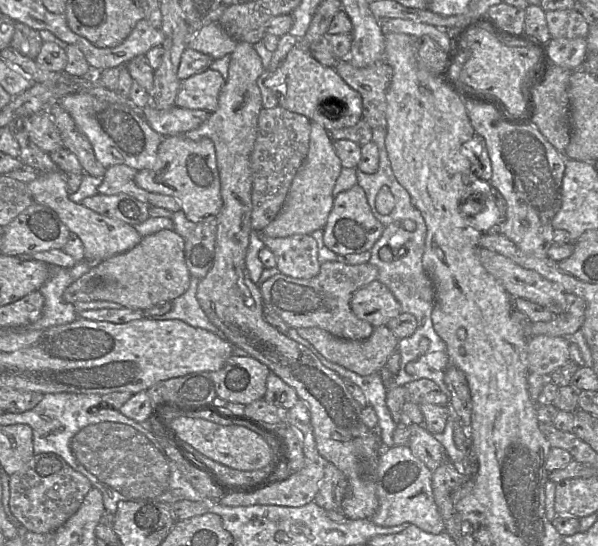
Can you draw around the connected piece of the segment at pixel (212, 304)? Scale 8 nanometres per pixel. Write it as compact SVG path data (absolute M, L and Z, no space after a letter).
M238 42L230 57L229 76L219 94L217 109L210 113L201 126L183 134L194 141L206 137L214 143L222 197L222 207L217 215L213 264L206 276L198 283L196 298L209 321L222 331L224 338L235 349L240 349L247 355L265 364L272 373L296 390L299 399L306 403L310 411L311 424L319 453L328 462L340 469L348 480L348 493L342 500L341 511L349 519L370 519L379 506L376 492L377 469L380 456L384 450L378 427L377 429L370 429L365 425L362 420L363 407L353 397L343 377L324 366L307 347L281 333L264 319L262 294L257 283L252 282L250 279L245 265L249 237L252 231L250 156L257 137L258 116L263 108L257 79L265 69L260 56L253 45L248 42Z

